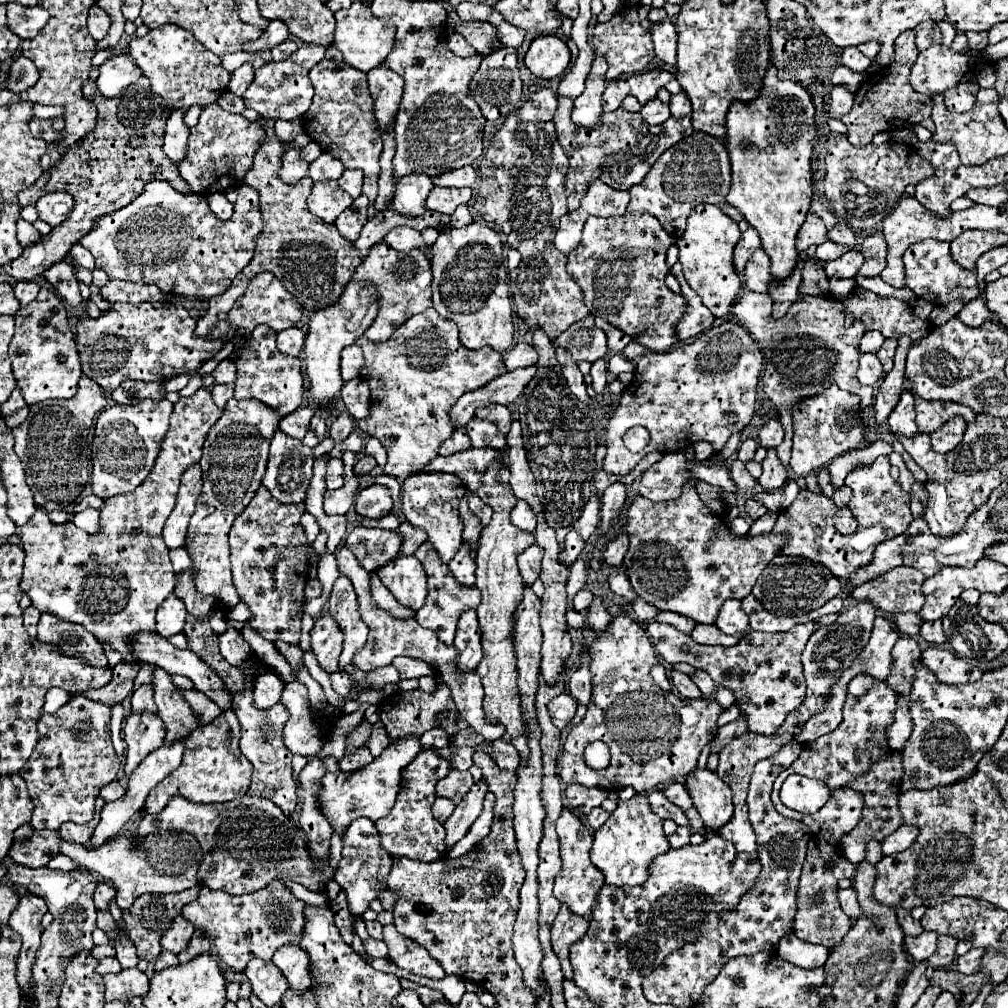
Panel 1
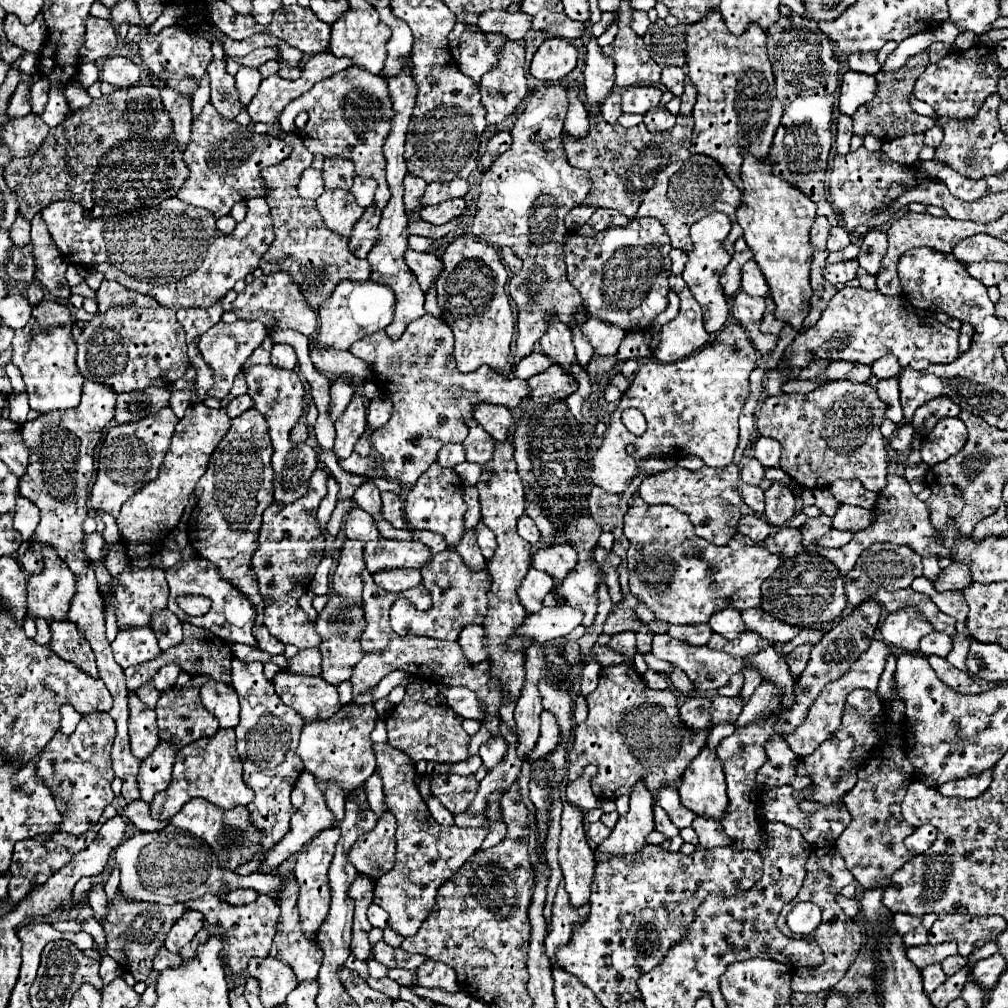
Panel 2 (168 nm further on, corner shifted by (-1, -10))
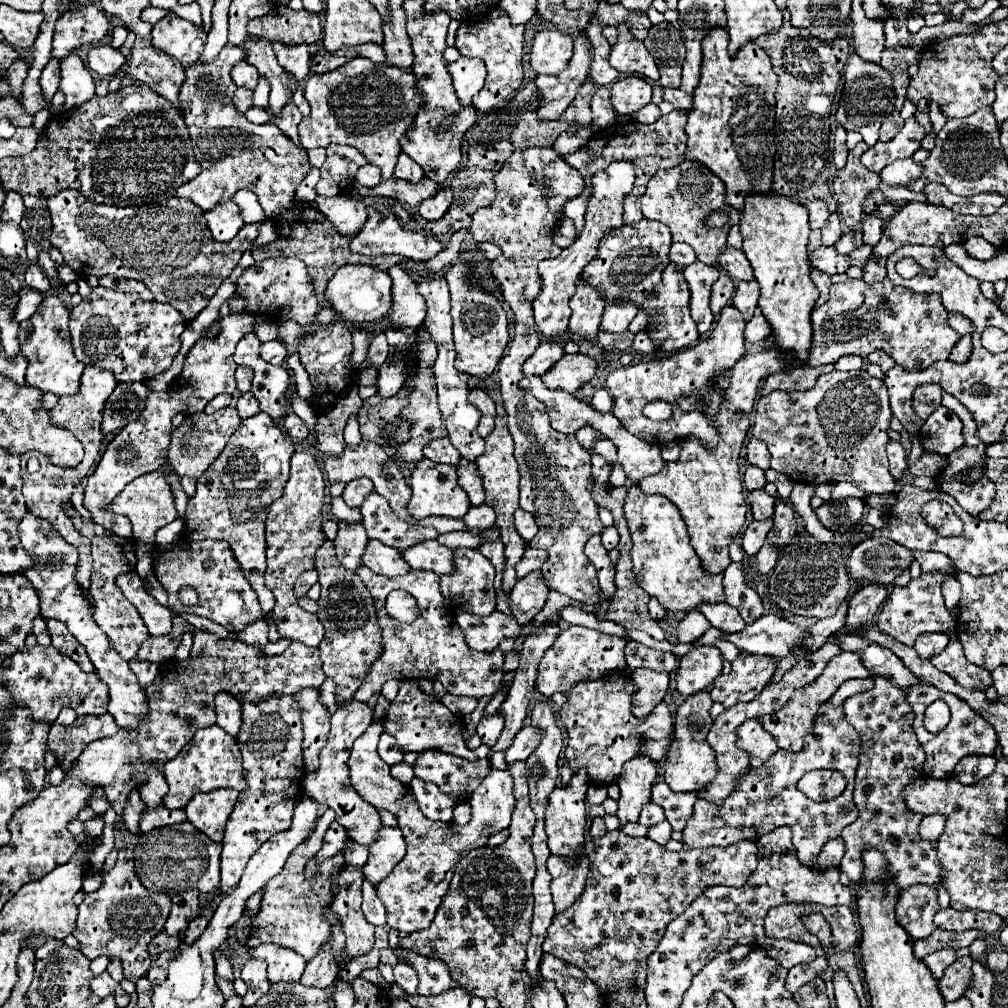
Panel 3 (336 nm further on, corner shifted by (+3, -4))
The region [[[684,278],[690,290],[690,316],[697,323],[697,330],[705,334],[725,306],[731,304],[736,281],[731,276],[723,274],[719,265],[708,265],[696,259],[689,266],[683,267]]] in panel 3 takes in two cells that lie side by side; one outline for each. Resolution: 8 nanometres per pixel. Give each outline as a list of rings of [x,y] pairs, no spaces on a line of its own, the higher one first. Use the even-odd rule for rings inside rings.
[[[696,259],[683,267],[683,274],[690,290],[690,316],[700,334],[705,334],[715,320],[710,307],[712,286],[723,271],[719,265],[704,264]]]
[[[721,274],[712,286],[710,307],[714,314],[714,319],[719,317],[719,313],[725,306],[731,304],[734,290],[736,288],[734,278],[726,274]]]

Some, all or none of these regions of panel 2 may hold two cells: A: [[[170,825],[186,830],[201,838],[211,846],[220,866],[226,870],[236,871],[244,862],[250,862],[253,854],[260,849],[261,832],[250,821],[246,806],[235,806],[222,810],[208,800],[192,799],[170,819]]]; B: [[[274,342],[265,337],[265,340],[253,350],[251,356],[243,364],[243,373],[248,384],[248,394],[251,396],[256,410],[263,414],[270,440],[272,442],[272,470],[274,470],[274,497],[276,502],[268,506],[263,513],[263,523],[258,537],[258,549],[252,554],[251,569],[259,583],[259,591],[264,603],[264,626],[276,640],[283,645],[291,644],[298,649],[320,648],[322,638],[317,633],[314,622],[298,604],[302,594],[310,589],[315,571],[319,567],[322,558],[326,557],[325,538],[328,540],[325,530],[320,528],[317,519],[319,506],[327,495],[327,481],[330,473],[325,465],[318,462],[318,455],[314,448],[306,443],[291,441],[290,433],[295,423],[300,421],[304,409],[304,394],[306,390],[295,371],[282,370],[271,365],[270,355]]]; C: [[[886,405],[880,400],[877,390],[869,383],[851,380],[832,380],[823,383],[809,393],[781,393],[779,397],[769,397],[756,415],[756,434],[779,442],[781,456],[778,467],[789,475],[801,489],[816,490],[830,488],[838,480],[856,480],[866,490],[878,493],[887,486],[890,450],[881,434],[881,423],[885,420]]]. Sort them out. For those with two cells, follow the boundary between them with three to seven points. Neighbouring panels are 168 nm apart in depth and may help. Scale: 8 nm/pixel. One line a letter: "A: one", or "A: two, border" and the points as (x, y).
A: one
B: two, border (318, 462), (310, 475), (306, 492), (301, 497), (287, 503), (276, 502)
C: one

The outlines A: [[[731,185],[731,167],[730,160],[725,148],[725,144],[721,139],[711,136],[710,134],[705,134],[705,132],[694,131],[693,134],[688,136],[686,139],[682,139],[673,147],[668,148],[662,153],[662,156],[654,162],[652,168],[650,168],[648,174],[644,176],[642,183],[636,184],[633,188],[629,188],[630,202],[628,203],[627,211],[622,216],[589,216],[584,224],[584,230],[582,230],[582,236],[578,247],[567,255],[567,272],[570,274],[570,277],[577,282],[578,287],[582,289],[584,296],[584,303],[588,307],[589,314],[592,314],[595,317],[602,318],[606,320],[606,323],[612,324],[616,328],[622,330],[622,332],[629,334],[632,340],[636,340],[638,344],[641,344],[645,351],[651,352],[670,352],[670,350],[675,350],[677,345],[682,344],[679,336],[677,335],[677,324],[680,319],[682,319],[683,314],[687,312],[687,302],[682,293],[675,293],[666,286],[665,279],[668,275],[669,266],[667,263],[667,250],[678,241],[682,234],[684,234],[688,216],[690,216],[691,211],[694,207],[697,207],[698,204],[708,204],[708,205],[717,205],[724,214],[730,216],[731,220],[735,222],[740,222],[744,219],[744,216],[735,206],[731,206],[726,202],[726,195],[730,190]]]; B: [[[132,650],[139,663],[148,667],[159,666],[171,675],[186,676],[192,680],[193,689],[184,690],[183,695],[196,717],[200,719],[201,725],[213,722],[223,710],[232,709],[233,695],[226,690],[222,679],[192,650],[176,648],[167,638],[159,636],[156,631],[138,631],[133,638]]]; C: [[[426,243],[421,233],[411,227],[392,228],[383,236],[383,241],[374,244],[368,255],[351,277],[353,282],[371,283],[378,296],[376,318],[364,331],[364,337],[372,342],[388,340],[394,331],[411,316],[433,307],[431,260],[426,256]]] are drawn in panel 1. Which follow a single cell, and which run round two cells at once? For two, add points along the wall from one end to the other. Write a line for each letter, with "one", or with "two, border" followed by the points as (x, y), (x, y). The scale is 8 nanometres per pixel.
A: two, border (627, 211), (649, 213), (675, 240)
B: two, border (193, 689), (195, 688), (205, 693), (222, 710)
C: two, border (382, 241), (400, 251), (408, 251), (413, 248), (422, 248), (424, 250)

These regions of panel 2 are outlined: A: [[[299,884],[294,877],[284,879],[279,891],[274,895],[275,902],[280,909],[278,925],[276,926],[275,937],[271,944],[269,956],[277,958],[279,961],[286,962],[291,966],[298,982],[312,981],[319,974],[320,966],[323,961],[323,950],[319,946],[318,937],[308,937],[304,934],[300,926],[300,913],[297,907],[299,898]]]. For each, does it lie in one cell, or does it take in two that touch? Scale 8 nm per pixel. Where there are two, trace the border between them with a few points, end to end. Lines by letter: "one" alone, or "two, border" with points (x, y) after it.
A: one

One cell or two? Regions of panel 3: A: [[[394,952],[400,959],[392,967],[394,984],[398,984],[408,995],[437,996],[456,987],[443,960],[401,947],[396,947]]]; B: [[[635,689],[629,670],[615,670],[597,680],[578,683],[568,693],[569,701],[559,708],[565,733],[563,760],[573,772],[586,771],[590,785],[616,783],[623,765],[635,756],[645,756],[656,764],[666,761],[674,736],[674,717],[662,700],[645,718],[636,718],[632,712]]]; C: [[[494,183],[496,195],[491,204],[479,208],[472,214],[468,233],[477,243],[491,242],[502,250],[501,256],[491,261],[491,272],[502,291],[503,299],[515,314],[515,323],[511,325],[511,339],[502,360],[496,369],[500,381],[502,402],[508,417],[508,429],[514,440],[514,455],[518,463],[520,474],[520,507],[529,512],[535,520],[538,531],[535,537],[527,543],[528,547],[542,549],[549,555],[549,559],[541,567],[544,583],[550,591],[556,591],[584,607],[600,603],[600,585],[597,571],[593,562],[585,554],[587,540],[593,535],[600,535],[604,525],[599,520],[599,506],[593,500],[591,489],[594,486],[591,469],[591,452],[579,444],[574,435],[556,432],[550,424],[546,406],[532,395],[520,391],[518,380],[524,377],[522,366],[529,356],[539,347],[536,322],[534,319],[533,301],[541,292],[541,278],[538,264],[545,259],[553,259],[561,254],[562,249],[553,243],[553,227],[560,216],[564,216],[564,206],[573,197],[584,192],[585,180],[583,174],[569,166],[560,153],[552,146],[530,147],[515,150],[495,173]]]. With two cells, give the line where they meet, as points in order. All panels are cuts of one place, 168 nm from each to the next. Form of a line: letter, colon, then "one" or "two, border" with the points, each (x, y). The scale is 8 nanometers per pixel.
A: two, border (400, 961), (408, 963), (416, 972), (418, 980), (416, 990), (418, 992)
B: one
C: one

